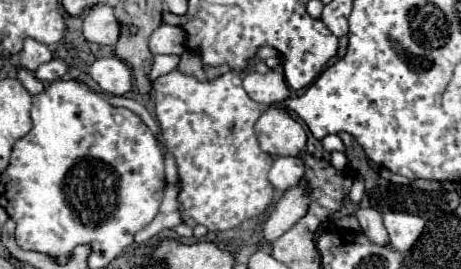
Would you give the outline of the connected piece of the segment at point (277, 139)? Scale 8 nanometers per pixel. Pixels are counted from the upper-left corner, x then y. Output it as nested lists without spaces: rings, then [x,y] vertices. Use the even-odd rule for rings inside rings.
[[[267,107],[261,113],[255,123],[255,133],[261,149],[273,157],[301,155],[307,141],[303,125],[279,107]]]

